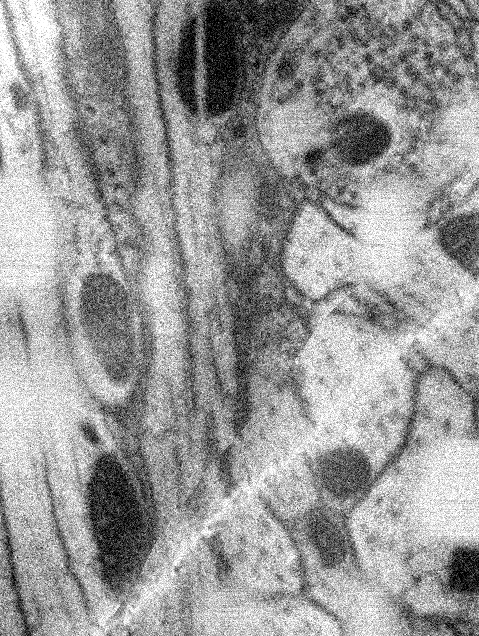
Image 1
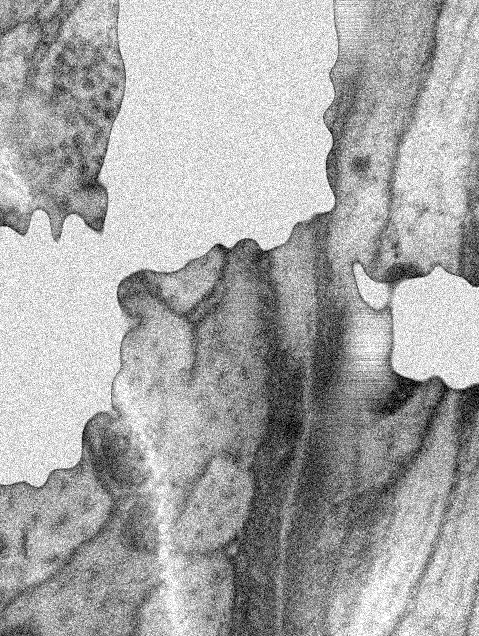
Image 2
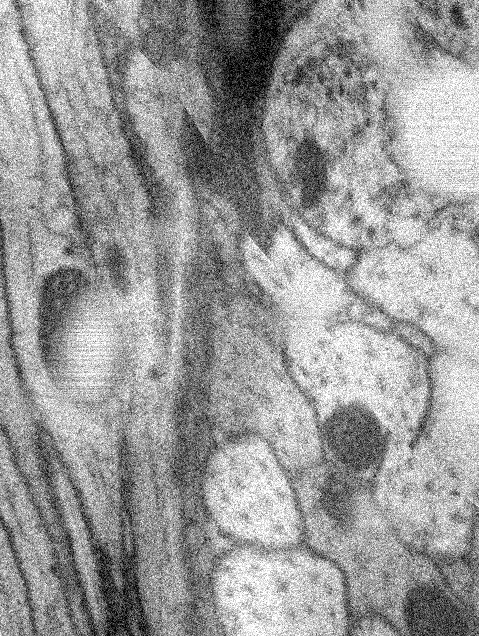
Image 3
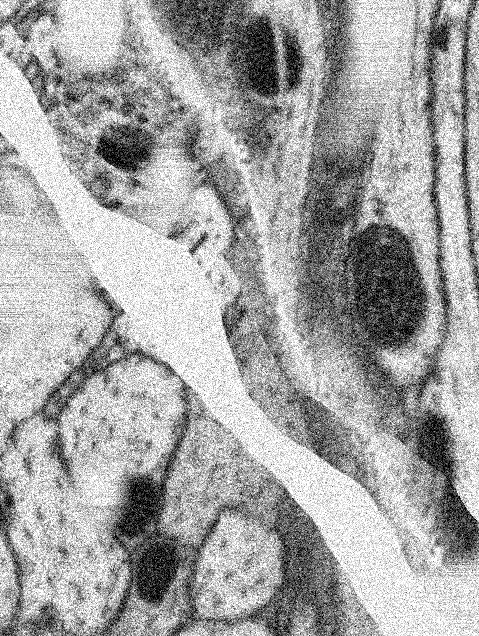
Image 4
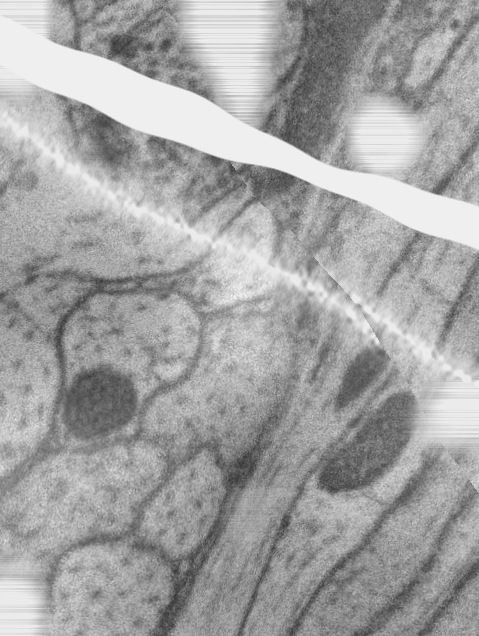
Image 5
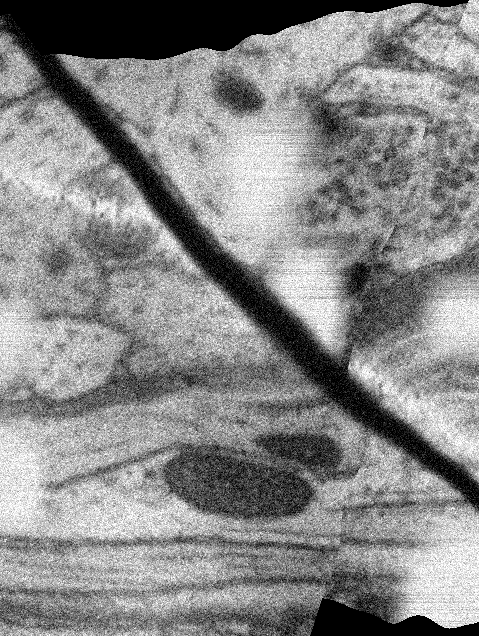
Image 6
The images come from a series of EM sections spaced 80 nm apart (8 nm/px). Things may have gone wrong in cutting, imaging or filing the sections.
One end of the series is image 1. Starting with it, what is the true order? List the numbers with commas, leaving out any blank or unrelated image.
1, 4, 2, 3, 6, 5

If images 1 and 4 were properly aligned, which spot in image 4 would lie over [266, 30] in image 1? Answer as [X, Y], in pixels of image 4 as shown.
[186, 22]

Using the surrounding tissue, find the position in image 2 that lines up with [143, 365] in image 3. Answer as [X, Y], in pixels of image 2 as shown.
[336, 384]

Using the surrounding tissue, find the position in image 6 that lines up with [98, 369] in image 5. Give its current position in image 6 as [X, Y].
[132, 193]

